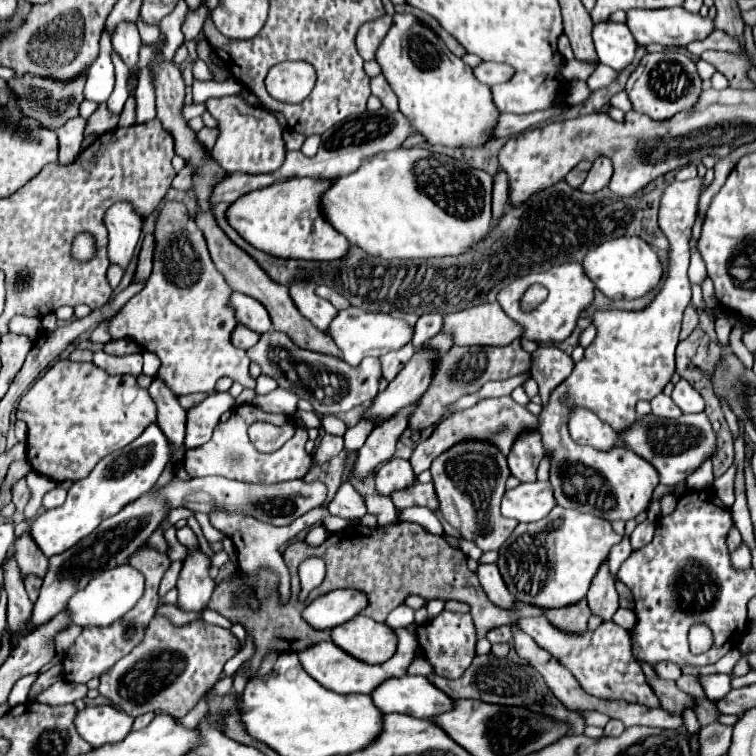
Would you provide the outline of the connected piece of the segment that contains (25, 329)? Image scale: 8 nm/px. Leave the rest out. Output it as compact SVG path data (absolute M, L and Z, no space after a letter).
M15 316L9 324L9 332L17 332L17 334L25 334L31 336L31 340L39 338L39 330L43 332L41 320L35 318L27 318L27 316Z

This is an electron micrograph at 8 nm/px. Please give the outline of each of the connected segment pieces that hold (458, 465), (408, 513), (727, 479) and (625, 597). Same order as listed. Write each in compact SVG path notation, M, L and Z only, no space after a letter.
M461 442L431 464L431 474L439 498L439 512L445 520L481 550L499 550L519 524L517 520L503 518L499 512L499 502L505 494L505 480L509 478L505 456L487 442Z
M415 506L415 508L405 508L401 510L401 518L399 520L409 520L409 522L417 522L417 524L423 524L423 528L431 530L433 534L443 534L443 526L437 518L435 512L431 512L429 508L421 508L421 506Z
M732 465L723 476L715 478L715 484L713 484L715 494L721 498L721 502L723 502L725 506L733 506L733 502L735 502L735 472L737 472L737 468L735 465Z
M617 580L617 592L619 592L619 604L621 604L621 608L633 610L635 600L633 600L633 596L631 596L631 590L629 590L623 582L619 582L619 580Z

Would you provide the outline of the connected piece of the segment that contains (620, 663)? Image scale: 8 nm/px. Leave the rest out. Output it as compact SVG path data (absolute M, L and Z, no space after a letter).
M545 616L537 618L523 618L519 620L519 628L527 632L543 650L547 650L559 664L563 664L579 682L579 686L603 700L625 700L631 704L643 704L649 708L659 708L659 698L653 694L649 688L641 666L635 662L633 652L631 652L631 636L627 630L613 622L603 622L597 630L587 630L579 632L579 636L563 632L555 628Z

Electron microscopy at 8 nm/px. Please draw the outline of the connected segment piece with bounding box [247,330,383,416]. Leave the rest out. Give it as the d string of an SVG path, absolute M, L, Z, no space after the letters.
M265 332L261 334L261 340L247 350L249 358L257 360L263 374L269 374L279 382L281 388L293 390L299 398L309 400L319 414L341 414L347 412L363 402L371 402L379 392L379 380L381 380L381 364L379 358L367 358L357 368L351 368L347 362L323 356L317 352L301 350L297 348L283 332Z

